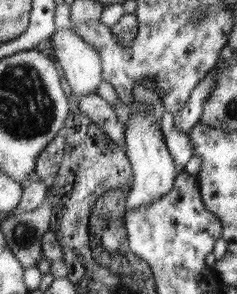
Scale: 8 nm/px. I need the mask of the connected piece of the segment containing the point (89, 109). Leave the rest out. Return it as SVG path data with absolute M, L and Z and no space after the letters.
M96 92L82 94L75 99L79 101L80 110L93 121L93 124L97 124L117 146L124 149L126 126L116 117L114 108Z

